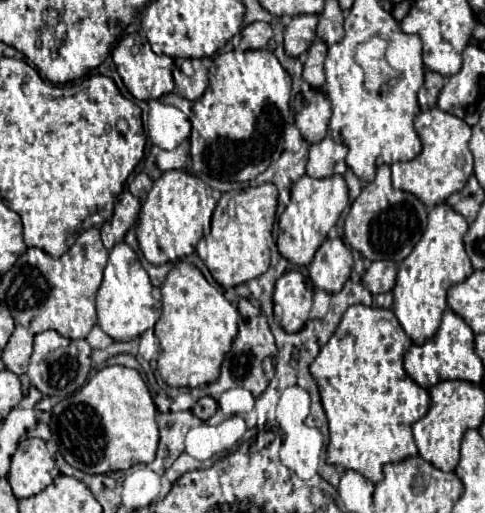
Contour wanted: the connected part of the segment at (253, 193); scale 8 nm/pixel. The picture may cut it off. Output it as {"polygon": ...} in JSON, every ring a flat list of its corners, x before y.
{"polygon":[[261,184,261,186,251,186,245,190,231,190,221,196,217,202,217,208,213,212,211,220,211,231,209,235,203,237,197,244,196,253,209,268,211,276,215,278,217,284,223,288,245,284,251,278,259,278,263,272,269,268,271,260,271,246,274,244,272,237,273,222,276,220,277,210,277,188,273,184]]}

